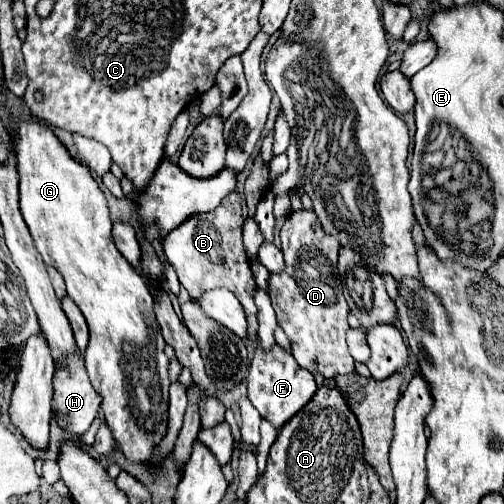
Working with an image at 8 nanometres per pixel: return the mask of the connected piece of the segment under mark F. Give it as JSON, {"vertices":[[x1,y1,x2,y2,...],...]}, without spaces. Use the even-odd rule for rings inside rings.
{"vertices":[[280,345,272,347,270,351,262,351,262,347,256,349,256,355,248,369,248,399,258,409,258,413,276,429,282,429,282,425,314,397,316,389,318,387,314,375,302,369]]}

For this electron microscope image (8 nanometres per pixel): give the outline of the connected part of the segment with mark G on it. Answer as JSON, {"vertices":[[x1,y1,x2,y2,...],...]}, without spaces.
{"vertices":[[24,105,24,111,18,121,18,139,16,139,16,159,20,175,20,211,34,237,36,249,42,255,46,265,52,265,66,283,68,297,80,307,86,317,90,343,84,353,84,362,88,377,96,391,102,395,102,411,106,423,110,425,114,439,118,441,120,451,132,463,144,463,152,449,160,443,166,433,168,423,168,357,164,355,164,339,158,331,154,319,152,293,146,289,146,283,138,271,124,259,112,241,112,221,108,217,106,197,90,175,90,169,76,161,54,131,30,113]]}

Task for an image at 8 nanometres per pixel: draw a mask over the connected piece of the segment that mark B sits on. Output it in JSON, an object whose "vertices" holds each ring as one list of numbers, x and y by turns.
{"vertices":[[234,191,224,199,214,211,192,215,180,227,172,229,164,239,164,253,168,263,176,269,180,283,190,293,194,301,198,301,206,291,216,287,230,289,238,301,242,301,246,315,248,315,248,337,256,337,258,319,256,319,256,305,254,305,254,277,244,255,242,247,242,205,240,195]]}

